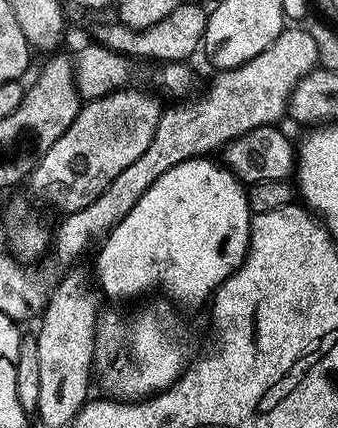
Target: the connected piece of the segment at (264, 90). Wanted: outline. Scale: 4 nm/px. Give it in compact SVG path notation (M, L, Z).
M285 27L280 36L276 38L260 55L254 56L252 60L238 65L234 69L221 70L215 73L215 77L206 94L200 98L182 100L174 108L167 107L161 118L159 118L154 138L150 146L146 148L144 154L134 161L126 170L122 171L117 178L112 180L112 184L94 200L89 206L82 208L80 211L67 213L58 226L52 238L52 250L55 250L57 258L65 266L73 265L80 260L80 256L87 250L88 246L96 239L105 237L106 234L113 230L114 226L131 211L140 196L149 188L160 175L163 175L168 168L175 167L176 164L182 163L186 159L203 157L209 155L210 151L217 148L221 149L231 140L239 138L246 132L262 126L273 125L277 123L278 118L288 108L290 94L294 90L296 83L303 78L310 70L317 67L318 50L317 44L309 32L309 29Z

